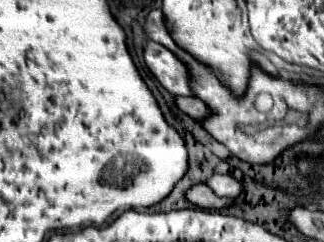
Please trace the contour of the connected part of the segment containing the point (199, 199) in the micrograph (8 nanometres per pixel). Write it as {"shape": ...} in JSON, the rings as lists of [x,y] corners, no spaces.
{"shape":[[[193,185],[189,191],[187,191],[187,199],[197,205],[197,207],[203,207],[203,209],[227,209],[233,205],[233,199],[227,199],[227,197],[219,197],[211,191],[211,187],[207,185]]]}

